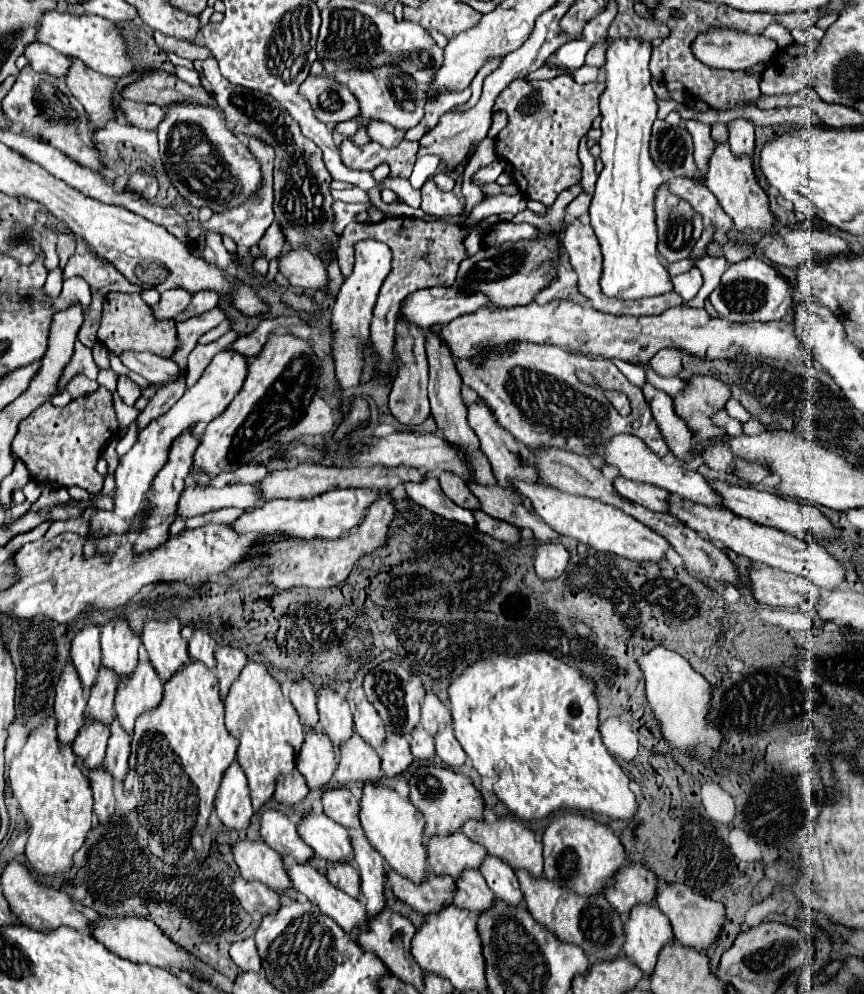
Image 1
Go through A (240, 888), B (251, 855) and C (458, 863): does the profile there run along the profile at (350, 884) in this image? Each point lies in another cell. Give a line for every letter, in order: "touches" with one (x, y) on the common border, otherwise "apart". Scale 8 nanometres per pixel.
A: apart
B: apart
C: apart

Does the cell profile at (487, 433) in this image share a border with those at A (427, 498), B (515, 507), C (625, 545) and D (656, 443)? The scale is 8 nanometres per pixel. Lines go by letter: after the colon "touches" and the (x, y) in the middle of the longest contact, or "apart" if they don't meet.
A: apart
B: touches (503, 487)
C: touches (523, 480)
D: touches (501, 425)

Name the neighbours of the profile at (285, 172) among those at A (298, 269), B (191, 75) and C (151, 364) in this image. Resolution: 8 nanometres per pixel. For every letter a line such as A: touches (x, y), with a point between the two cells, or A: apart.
A: touches (310, 252)
B: touches (199, 76)
C: apart

